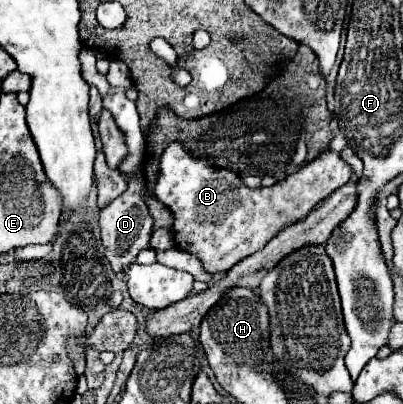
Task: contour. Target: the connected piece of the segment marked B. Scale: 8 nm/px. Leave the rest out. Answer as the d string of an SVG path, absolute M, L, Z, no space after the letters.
M172 142L160 158L160 172L152 194L174 216L172 238L176 246L198 256L204 270L216 274L230 270L246 256L264 248L286 224L306 218L322 198L328 198L338 186L350 182L352 176L352 166L346 164L338 152L326 150L270 188L248 188L232 170L222 170L198 160L182 144Z

